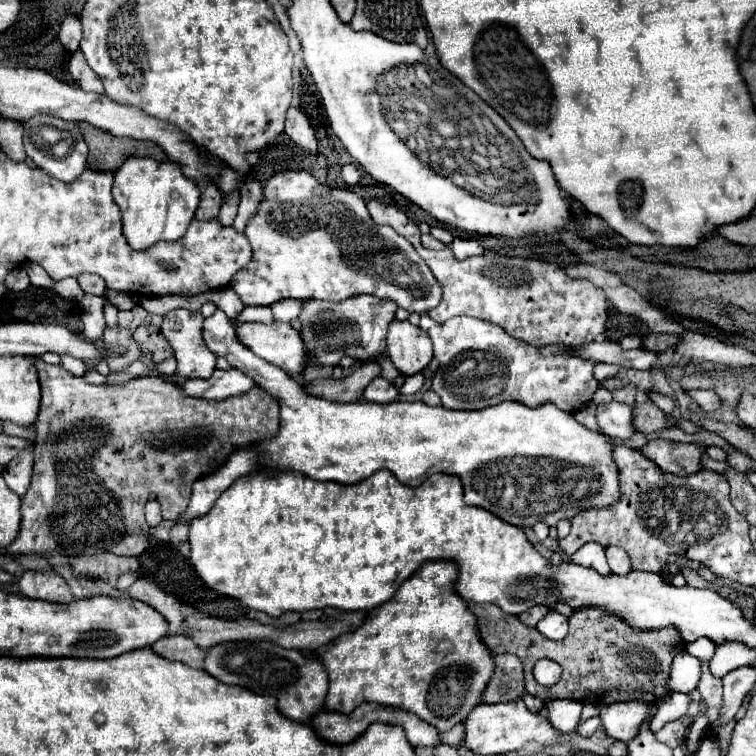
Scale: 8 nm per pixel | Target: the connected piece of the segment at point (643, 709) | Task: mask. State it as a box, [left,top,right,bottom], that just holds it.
[601,702,655,742]

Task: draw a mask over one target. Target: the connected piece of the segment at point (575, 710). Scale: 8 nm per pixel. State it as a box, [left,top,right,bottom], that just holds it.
[545,700,583,732]

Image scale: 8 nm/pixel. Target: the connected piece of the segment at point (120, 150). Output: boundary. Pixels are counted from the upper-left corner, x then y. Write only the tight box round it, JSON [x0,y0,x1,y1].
[77,122,165,172]

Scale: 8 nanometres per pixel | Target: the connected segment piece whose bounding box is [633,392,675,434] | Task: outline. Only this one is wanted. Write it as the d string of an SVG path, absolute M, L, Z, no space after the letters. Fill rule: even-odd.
M637 392L637 404L633 410L635 410L635 424L639 432L649 434L649 432L659 432L675 426L675 418L665 414L657 406L653 406L643 392Z

